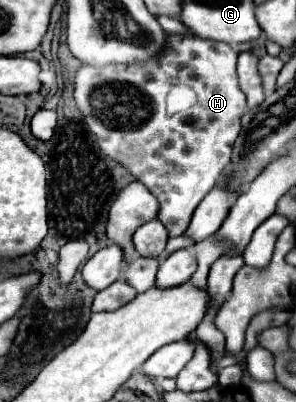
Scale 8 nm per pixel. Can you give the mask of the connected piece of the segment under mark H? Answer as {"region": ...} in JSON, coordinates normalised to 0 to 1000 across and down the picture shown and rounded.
{"region":[[[666,87],[659,92],[564,92],[564,102],[571,102],[571,112],[557,117],[557,127],[537,142],[503,147],[497,157],[470,157],[470,162],[443,162],[443,167],[422,167],[422,162],[361,162],[361,167],[280,162],[253,192],[253,256],[274,271],[301,326],[328,336],[334,366],[368,391],[382,391],[395,405],[429,415],[449,430],[449,440],[463,450],[476,450],[530,490],[530,500],[537,500],[530,545],[564,565],[571,590],[605,590],[625,580],[625,565],[639,565],[639,545],[652,540],[652,525],[672,510],[672,500],[720,470],[720,460],[740,450],[760,415],[774,410],[787,356],[814,326],[814,286],[828,281],[828,236],[801,211],[801,142],[807,142],[807,132],[794,117],[780,117],[767,107],[726,107],[706,97],[679,97]]]}

